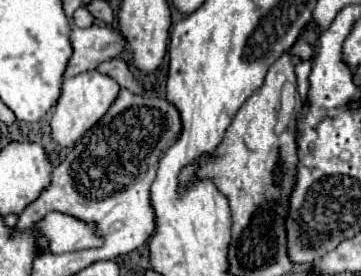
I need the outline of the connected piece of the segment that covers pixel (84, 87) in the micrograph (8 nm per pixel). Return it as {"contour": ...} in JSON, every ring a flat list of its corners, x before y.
{"contour":[[96,69,74,75,74,77,66,77,64,85,62,85,62,95,56,103,56,109,54,109,54,115,50,121,54,141,64,147,72,147,94,123,98,123,102,119,102,115,110,109,110,105,118,97,118,93,120,93,120,85,116,83,116,79,112,79,110,75,104,75]]}

